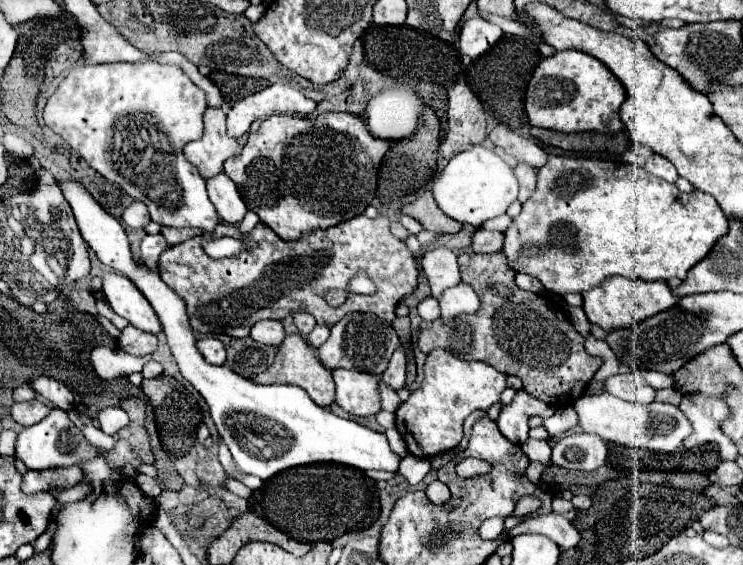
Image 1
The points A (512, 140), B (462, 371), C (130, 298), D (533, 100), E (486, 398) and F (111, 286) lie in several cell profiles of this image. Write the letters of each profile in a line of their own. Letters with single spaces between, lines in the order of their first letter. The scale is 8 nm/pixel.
A
B E
C F
D

